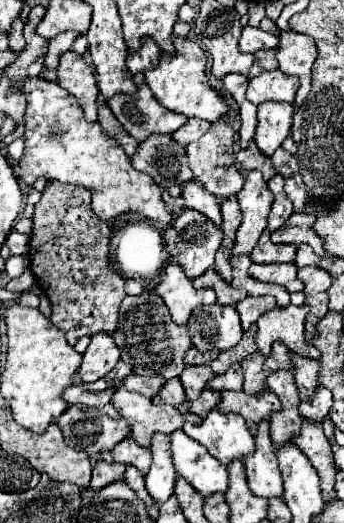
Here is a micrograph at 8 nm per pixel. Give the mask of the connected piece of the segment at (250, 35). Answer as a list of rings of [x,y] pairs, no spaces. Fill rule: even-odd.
[[[245,27],[239,39],[239,49],[241,53],[255,53],[259,49],[275,49],[279,43],[277,35],[267,33],[259,27]]]

